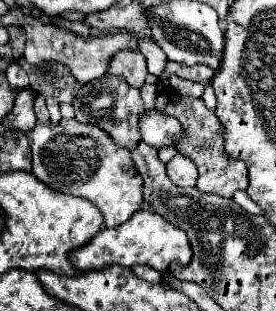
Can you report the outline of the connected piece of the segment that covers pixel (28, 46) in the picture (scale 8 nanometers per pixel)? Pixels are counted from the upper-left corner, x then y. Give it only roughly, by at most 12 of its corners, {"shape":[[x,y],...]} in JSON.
{"shape":[[27,17],[25,61],[63,63],[79,83],[103,77],[129,35],[79,37]]}

